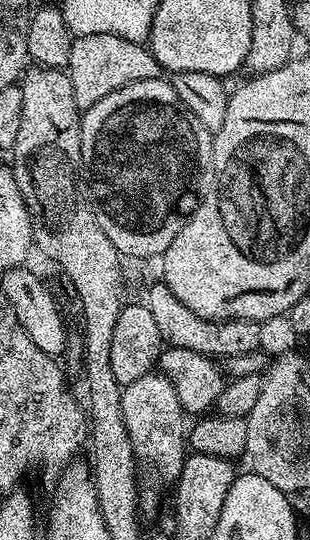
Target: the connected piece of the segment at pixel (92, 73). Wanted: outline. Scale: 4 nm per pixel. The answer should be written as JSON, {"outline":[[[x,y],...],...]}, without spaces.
{"outline":[[[85,34],[74,37],[69,50],[69,62],[65,69],[69,82],[73,82],[73,102],[81,110],[86,110],[101,102],[105,94],[113,94],[113,90],[121,90],[133,82],[160,79],[161,69],[157,58],[153,58],[150,47],[146,43],[129,38],[121,38],[117,34]]]}

